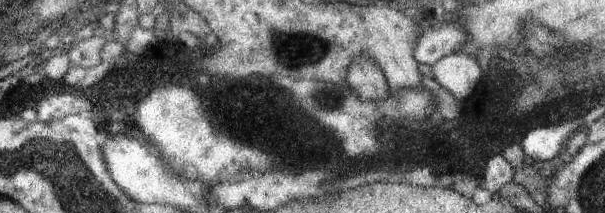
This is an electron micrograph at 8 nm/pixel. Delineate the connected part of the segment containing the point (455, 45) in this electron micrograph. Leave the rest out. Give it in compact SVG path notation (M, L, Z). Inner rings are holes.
M441 22L438 29L430 32L421 32L416 39L414 59L426 65L432 65L444 56L456 54L466 43L464 25L460 27L456 22Z

